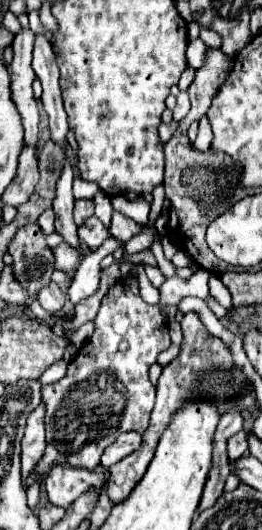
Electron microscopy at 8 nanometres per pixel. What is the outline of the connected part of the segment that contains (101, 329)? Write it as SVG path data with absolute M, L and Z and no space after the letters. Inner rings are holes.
M122 277L104 295L94 323L96 329L92 339L82 345L70 361L66 377L42 387L46 417L50 417L46 427L46 453L28 475L26 487L32 487L34 481L42 481L52 465L70 465L92 471L100 467L104 449L112 445L120 433L144 433L148 429L156 397L156 387L148 379L148 369L172 343L168 325L162 321L160 305L142 301L136 277ZM122 342L128 344L124 353L119 349Z

